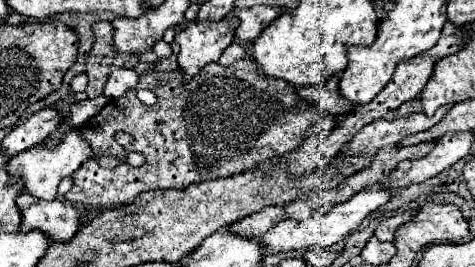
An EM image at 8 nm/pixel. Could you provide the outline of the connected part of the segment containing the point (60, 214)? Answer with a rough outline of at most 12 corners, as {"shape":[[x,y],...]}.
{"shape":[[23,192],[21,230],[43,228],[55,242],[79,230],[81,214],[65,200],[39,202]]}

